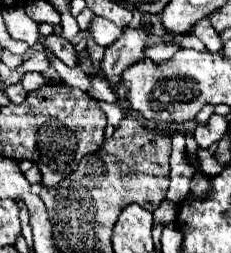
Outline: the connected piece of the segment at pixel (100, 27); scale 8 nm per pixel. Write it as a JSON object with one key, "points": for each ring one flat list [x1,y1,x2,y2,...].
{"points":[[95,16,91,22,91,28,81,31,78,34,78,39,93,38,99,46,111,46,121,34,123,34,121,26,115,26,113,22,105,20,101,16]]}

